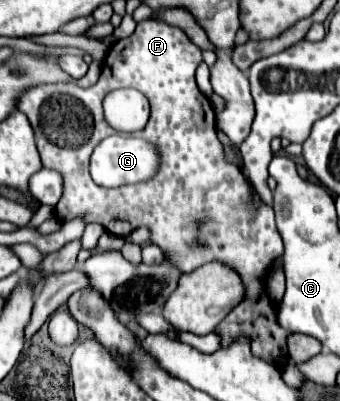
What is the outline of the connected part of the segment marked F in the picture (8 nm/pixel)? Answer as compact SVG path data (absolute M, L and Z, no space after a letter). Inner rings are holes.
M146 19L138 23L136 31L130 37L112 43L104 59L104 71L96 85L86 89L78 87L76 83L34 85L20 93L16 107L28 117L34 129L42 165L60 171L66 179L64 195L56 205L56 217L60 217L60 221L70 221L78 217L86 225L98 223L114 235L128 235L134 229L146 227L150 231L148 243L158 245L180 273L192 273L210 261L220 261L228 265L240 275L246 293L238 307L228 313L224 323L218 323L214 333L220 337L224 349L244 337L248 339L250 349L256 357L264 359L270 365L280 365L288 357L288 337L292 333L278 323L278 309L266 295L266 273L272 269L272 263L284 255L282 237L274 225L274 209L260 199L258 191L236 165L224 161L222 143L216 137L214 109L208 97L200 93L194 79L196 67L200 63L202 51L190 39L186 39L184 31L180 31L178 27L168 27L158 19ZM106 87L108 93L118 87L134 87L144 93L152 105L152 115L146 127L142 131L132 133L134 137L144 137L156 143L164 151L164 171L160 171L160 175L156 175L156 179L150 179L148 183L136 183L118 189L104 189L92 183L92 177L88 173L88 155L106 135L114 135L102 111L102 97L106 97Z

